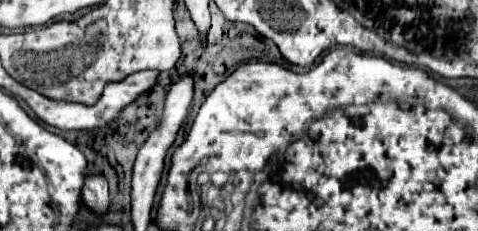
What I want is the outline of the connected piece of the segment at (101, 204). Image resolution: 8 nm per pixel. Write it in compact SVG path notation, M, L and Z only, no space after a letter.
M87 176L85 186L83 186L83 200L93 212L107 212L109 206L109 196L107 196L107 180L105 176Z

